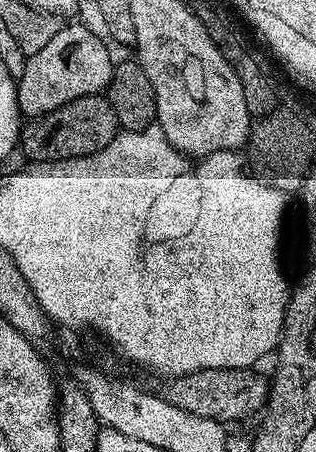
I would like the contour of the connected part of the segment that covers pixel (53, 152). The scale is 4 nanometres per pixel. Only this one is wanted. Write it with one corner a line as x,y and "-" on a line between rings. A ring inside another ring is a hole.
97,95
74,99
41,117
33,117
21,128
19,148
32,163
65,161
71,157
85,157
102,151
116,134
121,132
114,107
110,107
107,96

